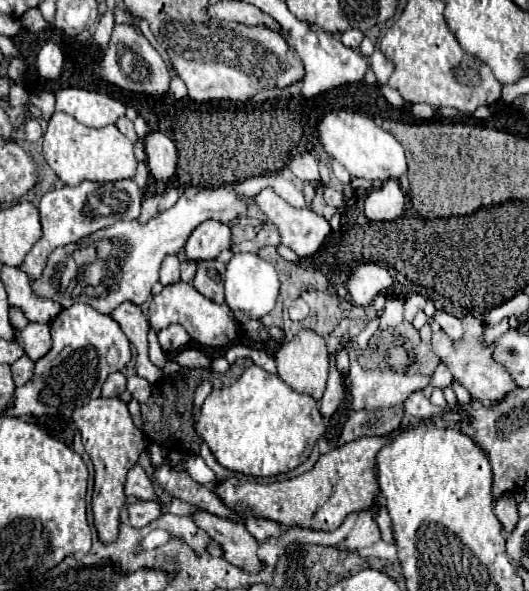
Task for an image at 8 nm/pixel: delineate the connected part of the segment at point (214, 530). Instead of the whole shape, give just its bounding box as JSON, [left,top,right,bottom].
[195,512,263,574]

